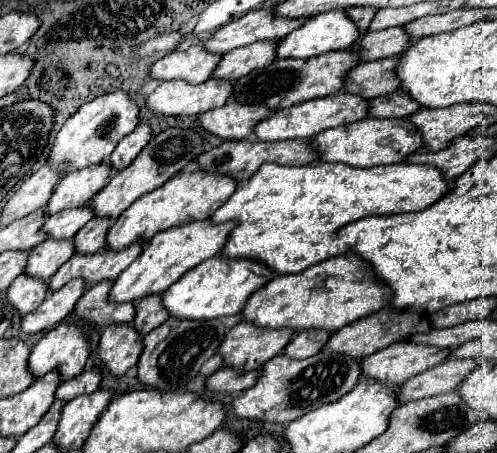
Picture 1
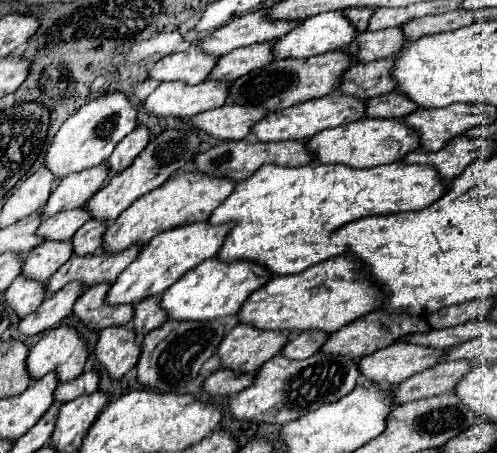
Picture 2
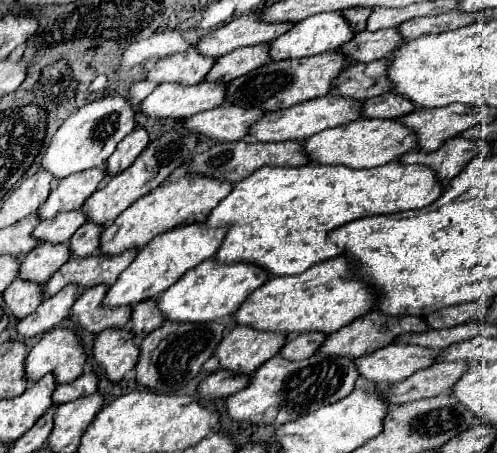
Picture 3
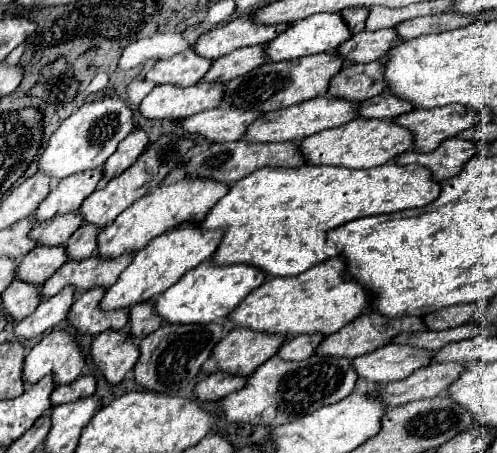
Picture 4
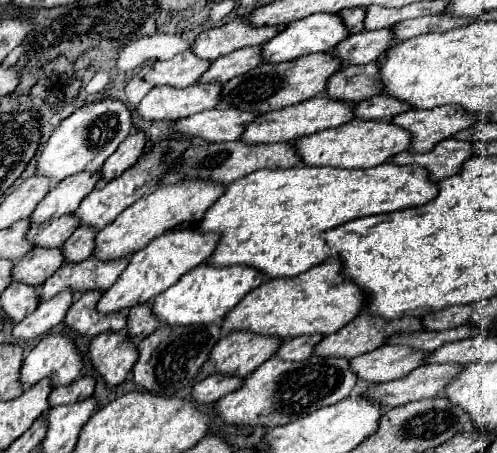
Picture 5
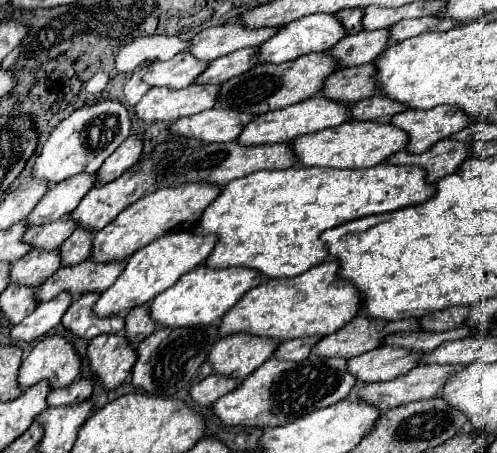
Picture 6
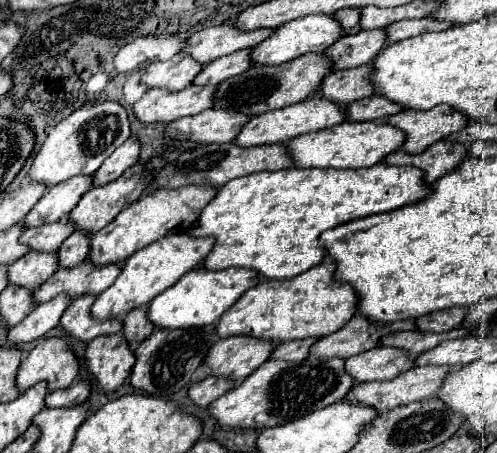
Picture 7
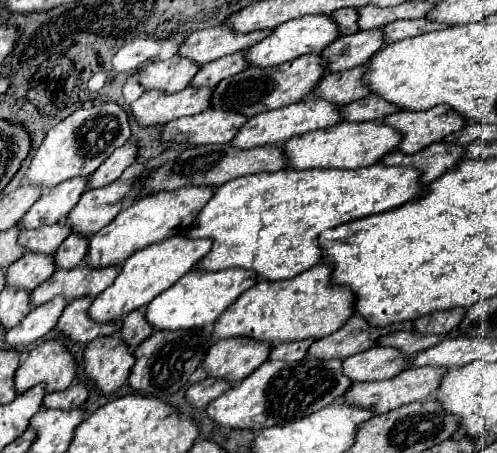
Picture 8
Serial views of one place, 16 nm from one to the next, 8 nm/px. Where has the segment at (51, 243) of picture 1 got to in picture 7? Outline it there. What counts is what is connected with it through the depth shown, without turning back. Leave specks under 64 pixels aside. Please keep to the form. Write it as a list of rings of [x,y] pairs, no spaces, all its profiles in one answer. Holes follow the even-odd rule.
[[[26,252],[20,260],[8,266],[8,284],[34,290],[44,280],[48,280],[56,270],[58,270],[56,252],[52,254]]]

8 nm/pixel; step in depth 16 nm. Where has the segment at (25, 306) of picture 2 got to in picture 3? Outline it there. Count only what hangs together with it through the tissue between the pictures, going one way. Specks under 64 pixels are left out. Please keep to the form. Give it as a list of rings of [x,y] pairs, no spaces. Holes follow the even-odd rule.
[[[14,280],[2,294],[4,306],[16,316],[16,320],[26,318],[30,312],[38,308],[38,304],[44,300],[40,284],[26,282],[26,280]]]

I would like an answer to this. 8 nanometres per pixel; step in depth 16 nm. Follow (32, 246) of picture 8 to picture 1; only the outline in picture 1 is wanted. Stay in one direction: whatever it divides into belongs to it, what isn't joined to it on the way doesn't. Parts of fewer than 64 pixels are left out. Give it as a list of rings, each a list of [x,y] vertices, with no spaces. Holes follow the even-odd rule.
[[[88,206],[64,210],[50,216],[40,228],[40,232],[44,232],[48,238],[54,238],[54,240],[66,240],[66,238],[72,238],[92,218],[94,216]]]

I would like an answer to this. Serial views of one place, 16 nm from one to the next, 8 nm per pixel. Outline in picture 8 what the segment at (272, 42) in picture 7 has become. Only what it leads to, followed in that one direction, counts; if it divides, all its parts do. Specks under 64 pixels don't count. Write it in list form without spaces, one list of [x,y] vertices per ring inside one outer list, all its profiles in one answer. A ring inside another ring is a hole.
[[[316,14],[316,16],[294,18],[294,20],[288,20],[280,26],[276,26],[264,40],[260,40],[254,46],[250,46],[248,50],[244,50],[246,52],[244,60],[246,60],[248,66],[268,68],[268,66],[276,66],[276,64],[294,60],[294,58],[304,56],[304,54],[320,54],[322,48],[326,48],[326,44],[330,44],[336,38],[338,38],[338,28],[330,20],[330,16]]]

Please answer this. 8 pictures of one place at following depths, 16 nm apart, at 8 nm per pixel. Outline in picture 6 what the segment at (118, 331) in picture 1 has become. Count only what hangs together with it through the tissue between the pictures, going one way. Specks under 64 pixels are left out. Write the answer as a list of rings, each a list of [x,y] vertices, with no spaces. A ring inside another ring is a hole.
[[[108,334],[96,336],[96,340],[88,344],[86,358],[90,372],[96,380],[100,380],[102,388],[114,390],[130,374],[136,362],[136,352],[128,340],[124,340],[124,334]]]

